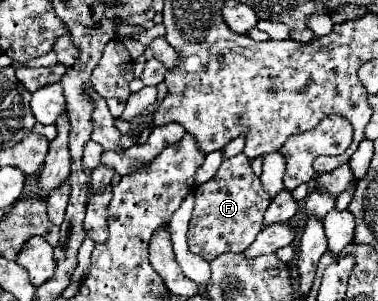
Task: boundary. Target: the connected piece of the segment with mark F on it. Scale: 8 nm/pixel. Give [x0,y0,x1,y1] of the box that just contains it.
[187,154,271,262]

